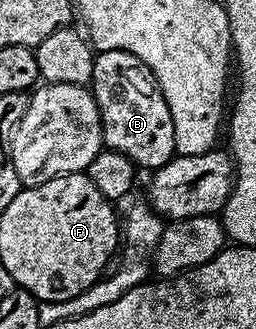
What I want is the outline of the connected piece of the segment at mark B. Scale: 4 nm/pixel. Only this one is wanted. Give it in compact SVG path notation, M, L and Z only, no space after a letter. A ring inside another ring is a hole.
M120 49L96 52L89 88L101 115L106 148L121 151L121 155L135 162L140 170L146 171L160 169L176 156L173 115L169 115L169 103L165 103L165 95L161 95L161 87L153 71L149 71L149 67L145 67L137 55L129 55L129 51Z

